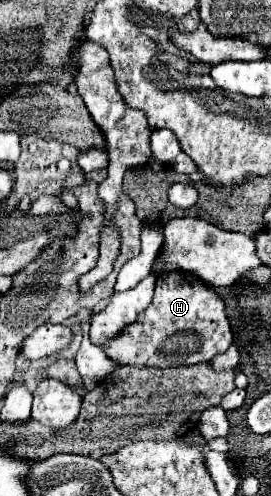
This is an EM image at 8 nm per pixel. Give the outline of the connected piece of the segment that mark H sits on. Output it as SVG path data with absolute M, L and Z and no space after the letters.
M169 271L157 277L151 305L135 323L123 327L121 337L113 335L103 345L103 351L117 365L167 369L211 361L215 355L227 351L231 339L233 331L223 299L201 279L183 271Z

